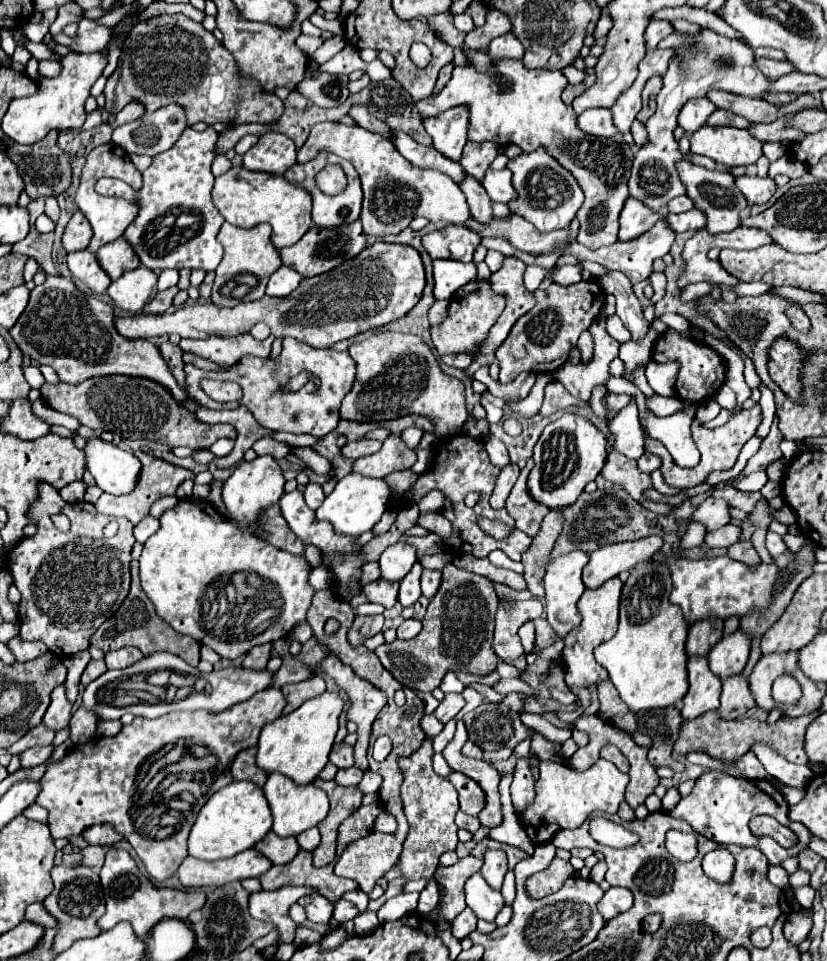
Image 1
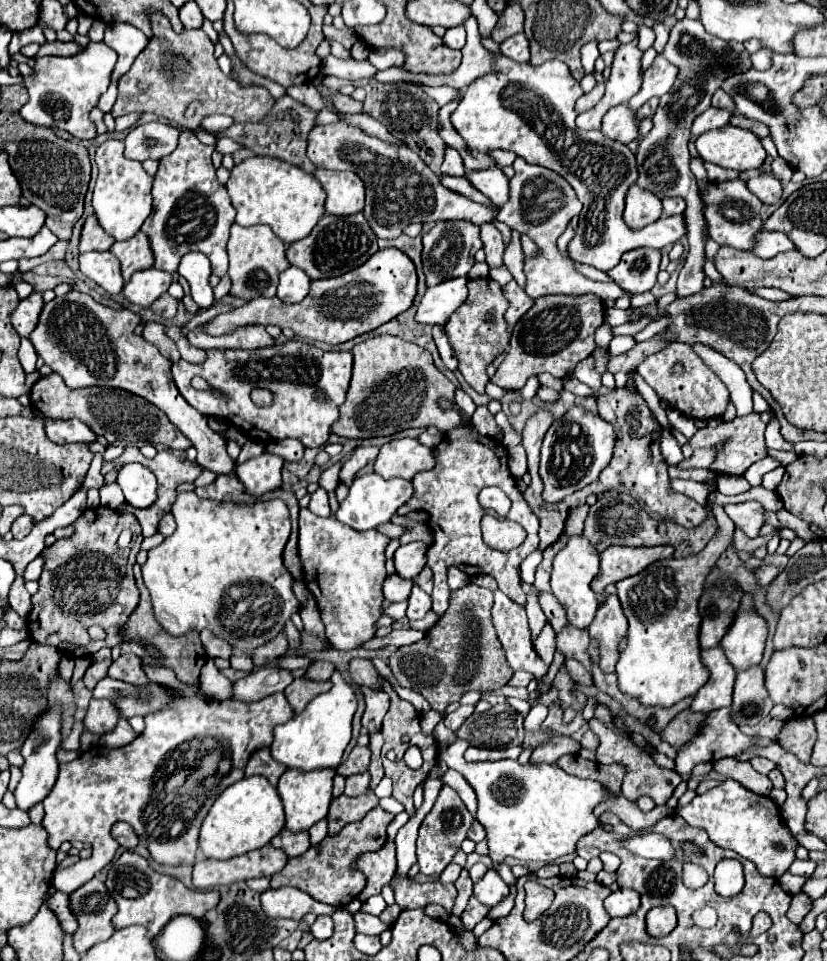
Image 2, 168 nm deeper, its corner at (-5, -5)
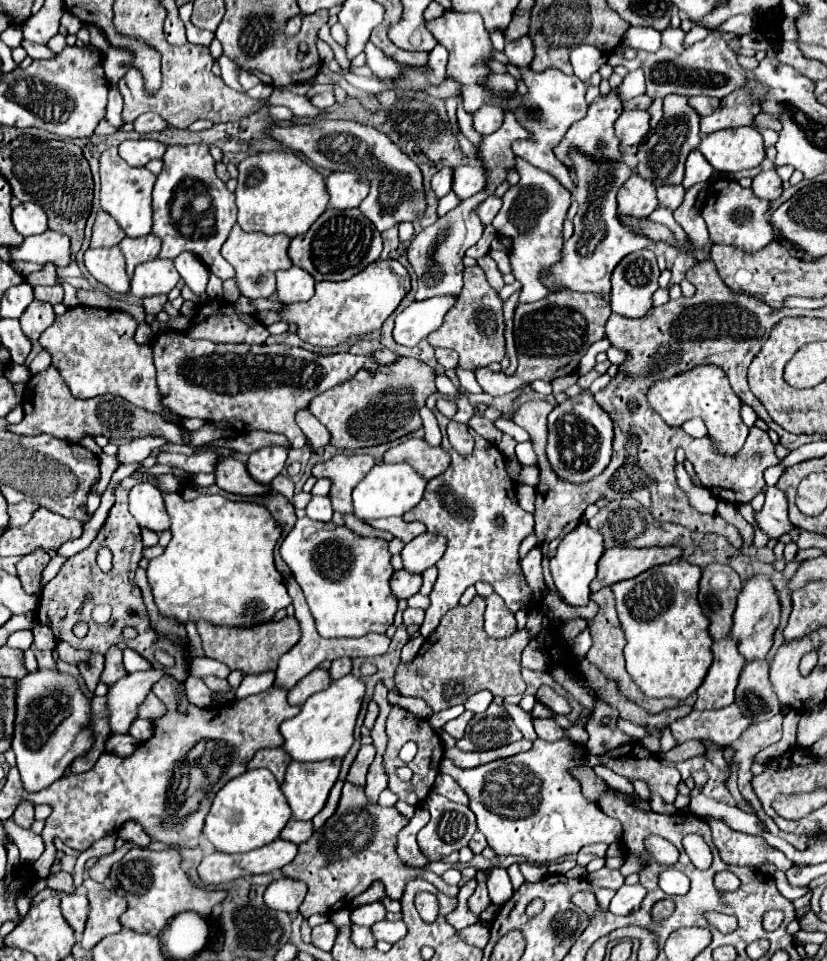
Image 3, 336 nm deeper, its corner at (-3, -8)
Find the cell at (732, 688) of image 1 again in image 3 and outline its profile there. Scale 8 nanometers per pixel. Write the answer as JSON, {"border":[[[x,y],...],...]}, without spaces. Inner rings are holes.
{"border":[[[768,660],[746,662],[736,688],[736,704],[754,722],[770,720],[780,712],[778,696],[768,678]]]}

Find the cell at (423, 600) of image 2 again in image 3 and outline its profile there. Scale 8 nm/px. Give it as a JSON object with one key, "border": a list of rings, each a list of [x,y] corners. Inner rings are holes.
{"border":[[[408,608],[404,612],[404,626],[410,626],[410,624],[416,624],[420,626],[424,620],[424,610],[418,610],[418,608]]]}

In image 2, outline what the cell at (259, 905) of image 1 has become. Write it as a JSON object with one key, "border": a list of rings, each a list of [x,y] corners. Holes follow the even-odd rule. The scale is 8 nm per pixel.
{"border":[[[280,887],[280,889],[268,889],[262,893],[262,911],[268,915],[268,917],[274,917],[274,919],[294,919],[294,921],[300,921],[302,915],[306,913],[328,913],[332,915],[334,911],[338,909],[346,909],[348,913],[356,913],[360,909],[360,901],[354,899],[350,901],[346,907],[342,905],[326,905],[322,901],[314,901],[314,897],[310,897],[308,893],[300,891],[300,889],[294,889],[294,887]]]}

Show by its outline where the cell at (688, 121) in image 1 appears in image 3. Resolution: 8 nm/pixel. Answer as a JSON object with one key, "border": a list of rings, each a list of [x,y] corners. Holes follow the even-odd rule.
{"border":[[[738,54],[738,60],[740,60],[740,66],[746,70],[748,84],[744,84],[744,88],[736,88],[736,92],[722,98],[720,108],[714,114],[700,120],[700,134],[708,136],[708,134],[712,134],[716,130],[724,130],[724,128],[754,126],[764,136],[764,144],[770,146],[776,142],[776,134],[772,130],[758,128],[756,124],[752,124],[752,120],[762,112],[760,96],[766,94],[766,88],[762,84],[758,84],[756,80],[752,80],[752,70],[758,66],[758,62],[756,62],[756,58],[748,58],[742,54]]]}

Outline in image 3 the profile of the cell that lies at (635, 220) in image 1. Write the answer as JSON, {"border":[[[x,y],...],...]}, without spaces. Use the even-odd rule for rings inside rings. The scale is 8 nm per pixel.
{"border":[[[636,172],[618,190],[616,200],[618,200],[618,212],[636,218],[648,218],[658,208],[654,184],[650,180],[644,180]]]}

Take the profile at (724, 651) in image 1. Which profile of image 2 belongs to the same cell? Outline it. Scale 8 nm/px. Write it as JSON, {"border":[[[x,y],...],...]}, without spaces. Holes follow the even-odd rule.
{"border":[[[738,613],[726,637],[720,641],[722,651],[736,671],[750,669],[760,663],[768,627],[758,613]]]}

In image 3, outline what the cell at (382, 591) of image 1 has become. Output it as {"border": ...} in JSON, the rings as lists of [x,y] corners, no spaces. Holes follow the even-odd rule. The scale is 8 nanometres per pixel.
{"border":[[[398,570],[398,572],[394,572],[394,576],[390,580],[390,586],[392,586],[392,592],[398,598],[410,598],[420,590],[422,576],[420,574],[412,574],[408,570]]]}

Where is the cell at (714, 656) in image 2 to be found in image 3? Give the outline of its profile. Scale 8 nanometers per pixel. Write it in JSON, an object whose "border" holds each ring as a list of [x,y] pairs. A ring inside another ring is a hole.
{"border":[[[726,636],[724,640],[716,640],[712,644],[714,662],[698,688],[698,700],[696,710],[714,710],[724,708],[734,702],[734,690],[738,684],[738,676],[746,664],[746,660],[740,656],[736,642]]]}

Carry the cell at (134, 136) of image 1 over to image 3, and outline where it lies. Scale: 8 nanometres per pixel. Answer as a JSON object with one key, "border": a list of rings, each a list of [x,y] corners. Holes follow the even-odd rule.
{"border":[[[124,140],[118,148],[120,158],[126,160],[130,166],[146,166],[154,158],[162,158],[166,152],[166,146],[156,140]]]}

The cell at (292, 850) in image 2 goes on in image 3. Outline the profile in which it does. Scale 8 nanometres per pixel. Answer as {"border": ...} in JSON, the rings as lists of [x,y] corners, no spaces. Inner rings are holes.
{"border":[[[290,818],[288,824],[284,826],[284,830],[280,832],[280,838],[290,840],[294,844],[302,844],[304,840],[308,840],[312,836],[312,832],[314,832],[312,822],[300,822],[296,818]]]}

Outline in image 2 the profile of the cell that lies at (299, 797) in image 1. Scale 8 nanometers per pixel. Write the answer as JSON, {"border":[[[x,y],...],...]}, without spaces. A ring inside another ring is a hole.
{"border":[[[286,769],[278,781],[278,795],[284,803],[284,813],[286,813],[286,829],[292,833],[298,831],[308,831],[314,823],[322,821],[328,813],[330,801],[332,801],[332,777],[334,769],[318,769],[310,773],[302,773],[298,769]]]}

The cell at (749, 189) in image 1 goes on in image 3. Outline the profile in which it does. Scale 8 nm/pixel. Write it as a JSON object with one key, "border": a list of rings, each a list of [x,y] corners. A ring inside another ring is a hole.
{"border":[[[770,168],[770,170],[762,170],[754,182],[752,182],[752,190],[758,198],[764,198],[764,200],[776,200],[780,194],[782,194],[782,180],[776,172],[776,168]]]}

